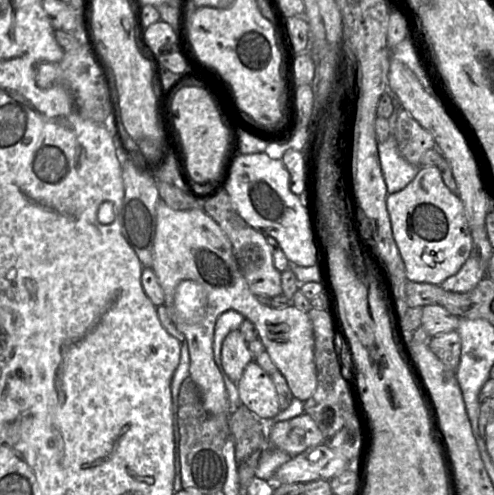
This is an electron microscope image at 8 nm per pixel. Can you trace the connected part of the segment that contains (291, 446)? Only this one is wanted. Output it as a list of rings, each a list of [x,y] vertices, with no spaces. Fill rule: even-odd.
[[[305,412],[275,423],[269,431],[269,443],[291,456],[296,456],[326,441],[314,420]]]

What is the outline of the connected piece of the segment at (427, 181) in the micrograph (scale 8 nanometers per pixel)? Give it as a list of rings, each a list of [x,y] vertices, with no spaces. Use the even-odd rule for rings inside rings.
[[[437,166],[419,167],[418,174],[405,188],[388,194],[386,207],[408,281],[441,285],[455,275],[471,255],[473,242],[463,202],[445,185]]]

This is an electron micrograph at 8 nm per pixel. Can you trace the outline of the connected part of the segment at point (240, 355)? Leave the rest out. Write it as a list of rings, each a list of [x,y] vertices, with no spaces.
[[[233,330],[225,337],[221,347],[221,363],[227,376],[237,383],[246,366],[253,361],[248,343],[239,330]]]

